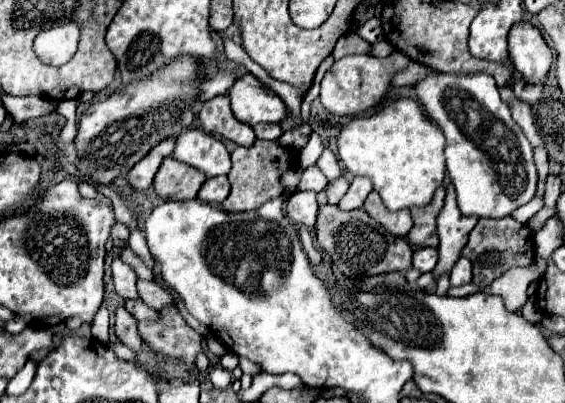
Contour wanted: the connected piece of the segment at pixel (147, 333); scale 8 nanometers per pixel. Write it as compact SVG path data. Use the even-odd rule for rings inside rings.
M176 306L164 308L158 322L138 322L140 336L154 348L154 352L182 358L188 368L194 368L194 358L202 352L202 336L186 324Z

